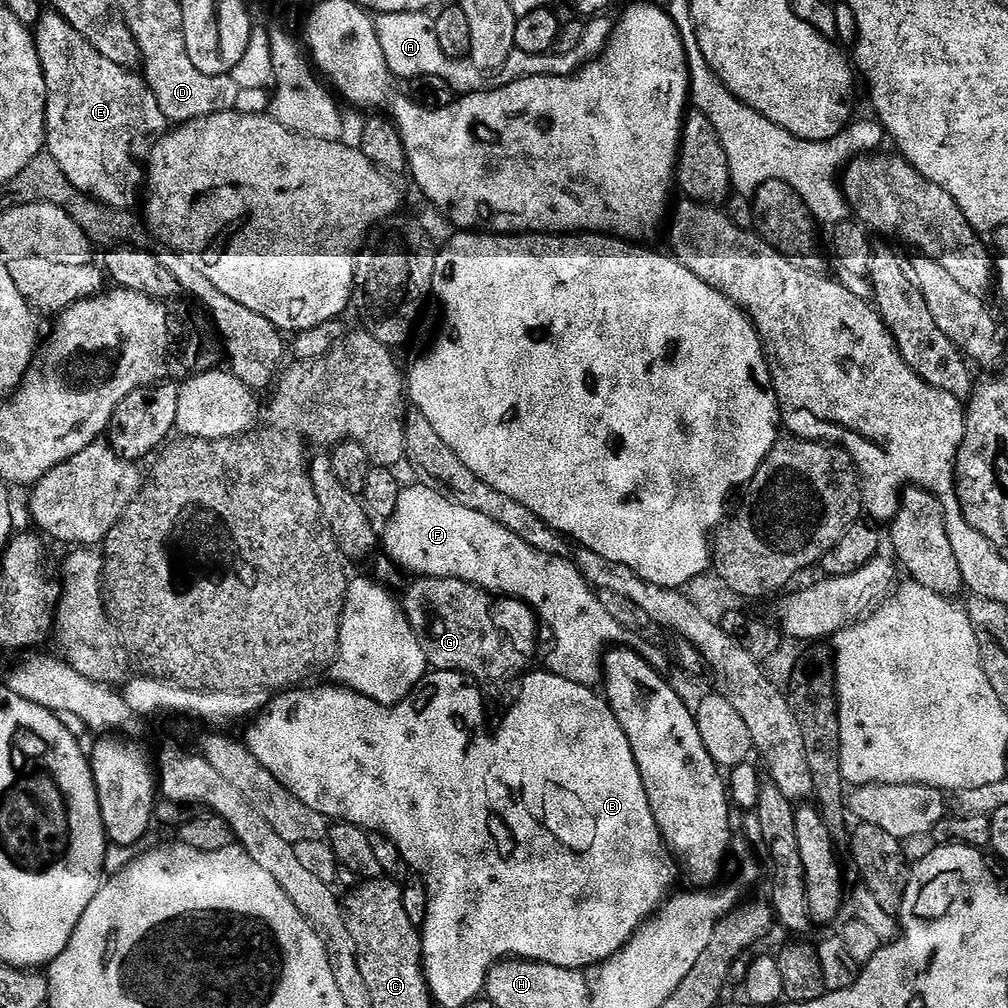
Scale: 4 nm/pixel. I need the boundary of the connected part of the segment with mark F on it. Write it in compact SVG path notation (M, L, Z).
M418 482L413 483L413 488L401 487L397 509L394 510L393 516L382 532L382 548L388 551L388 556L394 563L401 564L408 572L413 572L413 577L433 580L458 578L484 589L485 592L527 604L542 621L543 627L545 624L556 635L556 649L552 652L552 664L550 664L551 672L570 682L596 686L596 683L601 683L602 680L602 665L606 653L613 646L627 645L627 640L630 640L629 634L624 632L622 626L614 622L606 612L599 595L592 585L586 582L586 578L582 578L582 574L571 559L548 556L536 548L525 547L524 553L520 556L520 564L512 565L513 540L506 526L498 526L498 522L493 522L492 519L485 518L483 514L478 514L474 510L466 510L466 506L458 506L442 498L442 494Z

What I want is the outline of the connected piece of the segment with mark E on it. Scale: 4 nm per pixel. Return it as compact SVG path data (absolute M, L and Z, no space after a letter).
M41 11L34 25L36 49L48 91L46 102L46 152L62 166L62 174L80 192L109 204L112 208L131 209L136 200L136 187L142 184L142 168L132 157L132 147L143 136L155 137L169 127L170 121L162 114L158 102L150 99L146 85L135 71L102 58L74 26L70 26L56 12Z

